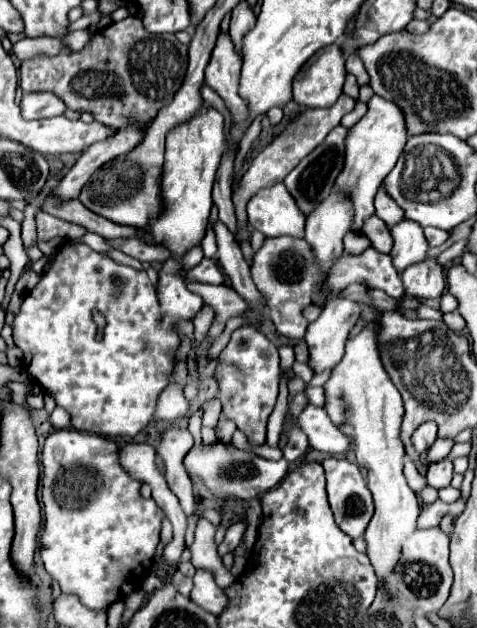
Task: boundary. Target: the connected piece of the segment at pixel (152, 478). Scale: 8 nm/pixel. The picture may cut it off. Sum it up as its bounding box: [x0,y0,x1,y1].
[119,444,187,564]

